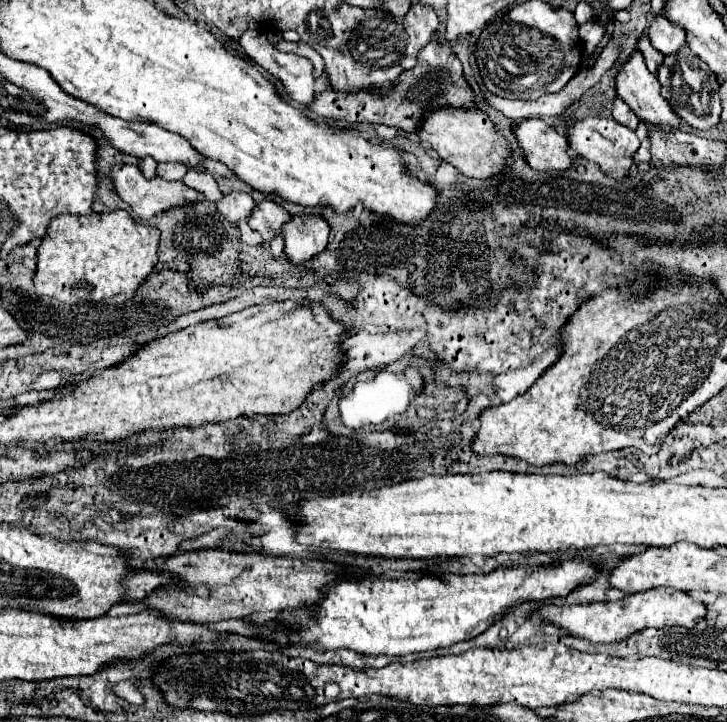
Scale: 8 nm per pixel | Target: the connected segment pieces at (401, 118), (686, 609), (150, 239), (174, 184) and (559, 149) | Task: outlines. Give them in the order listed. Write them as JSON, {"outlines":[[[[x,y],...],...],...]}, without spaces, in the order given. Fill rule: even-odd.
{"outlines":[[[[431,39],[423,51],[417,55],[417,65],[409,71],[403,71],[387,93],[377,89],[359,89],[353,93],[343,93],[335,89],[325,89],[315,93],[315,99],[309,103],[309,109],[321,117],[343,119],[349,123],[383,123],[407,133],[415,133],[419,119],[425,111],[435,107],[473,107],[473,93],[463,79],[463,67],[457,55],[451,49],[451,43]]],[[[657,587],[651,591],[629,595],[621,601],[605,601],[605,603],[587,603],[587,605],[571,605],[571,607],[555,607],[547,605],[535,611],[543,621],[557,623],[565,627],[573,637],[589,639],[591,643],[617,643],[631,637],[637,631],[647,627],[693,627],[705,617],[705,605],[695,601],[691,595],[667,587]]],[[[127,211],[57,215],[51,219],[37,249],[37,269],[33,275],[39,295],[55,297],[61,303],[131,299],[135,289],[147,279],[157,263],[159,231],[131,219]]],[[[119,165],[119,167],[113,167],[111,173],[109,173],[111,181],[113,181],[113,187],[115,187],[115,193],[125,201],[129,203],[129,207],[135,211],[137,217],[141,219],[151,219],[155,215],[161,215],[163,211],[171,209],[171,207],[179,207],[179,205],[185,205],[189,201],[197,201],[197,199],[203,199],[203,195],[195,189],[189,189],[185,183],[181,181],[163,181],[161,177],[155,177],[155,179],[145,179],[143,173],[139,171],[137,165]]],[[[523,119],[513,127],[513,133],[531,169],[565,171],[571,165],[565,135],[559,135],[543,119]]]]}

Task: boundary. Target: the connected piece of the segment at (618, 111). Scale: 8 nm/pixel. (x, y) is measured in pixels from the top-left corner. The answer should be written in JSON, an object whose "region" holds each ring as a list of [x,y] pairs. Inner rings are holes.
{"region":[[[617,97],[615,103],[613,103],[613,111],[611,111],[611,115],[613,115],[613,119],[615,119],[617,123],[635,129],[635,113],[633,113],[633,111],[631,111],[619,97]]]}

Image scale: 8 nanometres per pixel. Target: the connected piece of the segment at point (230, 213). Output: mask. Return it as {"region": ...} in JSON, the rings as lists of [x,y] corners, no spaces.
{"region":[[[231,191],[231,193],[225,193],[223,199],[219,199],[215,205],[217,205],[219,213],[223,213],[229,221],[243,223],[243,221],[249,219],[249,215],[251,215],[251,211],[255,207],[255,201],[247,193]]]}

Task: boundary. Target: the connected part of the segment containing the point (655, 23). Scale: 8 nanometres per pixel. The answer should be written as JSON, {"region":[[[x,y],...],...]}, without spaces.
{"region":[[[655,15],[649,25],[649,41],[651,45],[661,51],[663,55],[675,53],[679,47],[685,45],[685,31],[679,23],[669,21],[663,15]]]}

